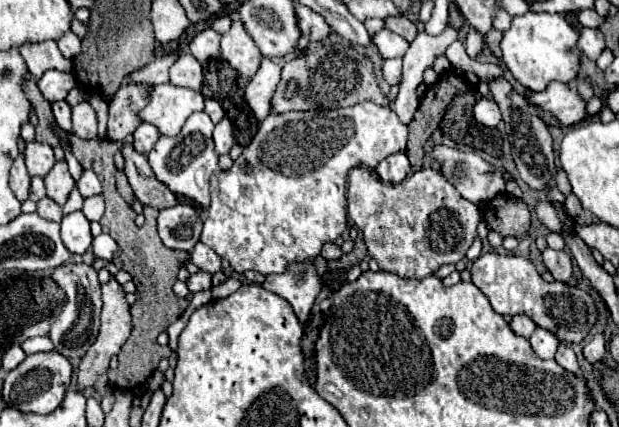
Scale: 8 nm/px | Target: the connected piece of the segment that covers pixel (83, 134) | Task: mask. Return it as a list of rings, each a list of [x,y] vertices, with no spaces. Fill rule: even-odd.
[[[81,101],[71,109],[73,133],[81,139],[95,139],[97,137],[97,115],[87,101]]]

